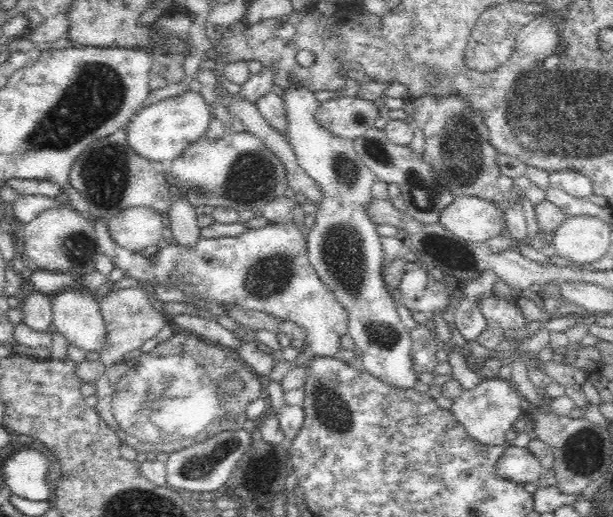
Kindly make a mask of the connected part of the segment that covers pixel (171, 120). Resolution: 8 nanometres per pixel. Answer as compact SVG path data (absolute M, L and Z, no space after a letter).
M189 91L142 107L126 125L127 143L137 155L149 161L159 161L159 163L173 161L191 142L205 137L212 106L205 102L199 92Z

